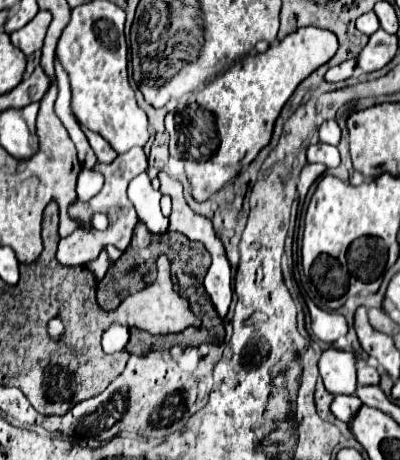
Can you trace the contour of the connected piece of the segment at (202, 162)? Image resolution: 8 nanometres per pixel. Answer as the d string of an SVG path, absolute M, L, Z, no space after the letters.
M301 27L279 45L271 45L265 53L247 55L201 91L181 99L175 109L177 149L183 151L195 201L207 201L269 145L275 119L287 99L309 73L335 55L337 47L337 37L331 31Z

